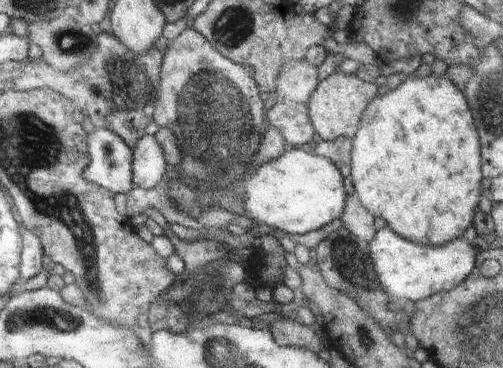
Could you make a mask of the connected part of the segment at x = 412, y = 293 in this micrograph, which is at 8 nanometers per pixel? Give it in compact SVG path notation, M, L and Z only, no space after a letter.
M388 226L376 232L369 244L376 281L397 303L425 300L435 293L458 287L474 271L479 250L465 238L454 239L442 247L424 247L400 237Z

